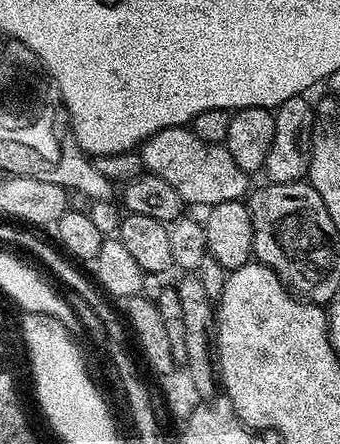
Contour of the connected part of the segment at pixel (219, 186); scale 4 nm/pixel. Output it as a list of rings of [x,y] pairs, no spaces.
[[[176,127],[154,133],[141,146],[143,168],[152,177],[165,179],[188,206],[210,207],[246,198],[249,174],[229,155],[226,144],[205,143],[190,128]]]

